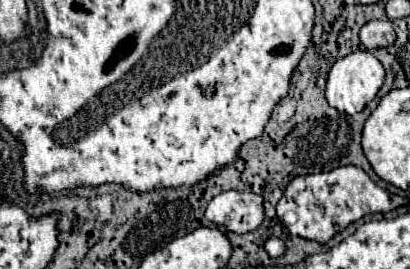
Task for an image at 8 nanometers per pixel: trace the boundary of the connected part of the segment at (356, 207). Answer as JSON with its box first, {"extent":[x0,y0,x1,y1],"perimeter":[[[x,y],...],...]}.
{"extent":[277,166,391,244],"perimeter":[[[339,166],[329,172],[295,176],[277,202],[277,218],[291,236],[301,236],[325,244],[351,222],[357,222],[367,214],[389,212],[391,208],[389,192],[379,188],[361,168]]]}

